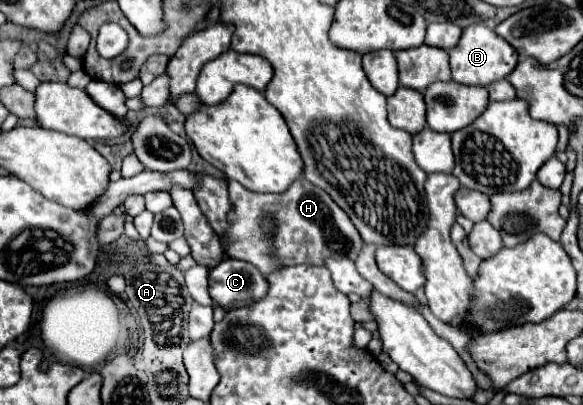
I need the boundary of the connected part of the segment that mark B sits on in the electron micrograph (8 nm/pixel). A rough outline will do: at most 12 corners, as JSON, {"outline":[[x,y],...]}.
{"outline":[[484,24],[464,28],[450,54],[452,80],[488,86],[518,64]]}

